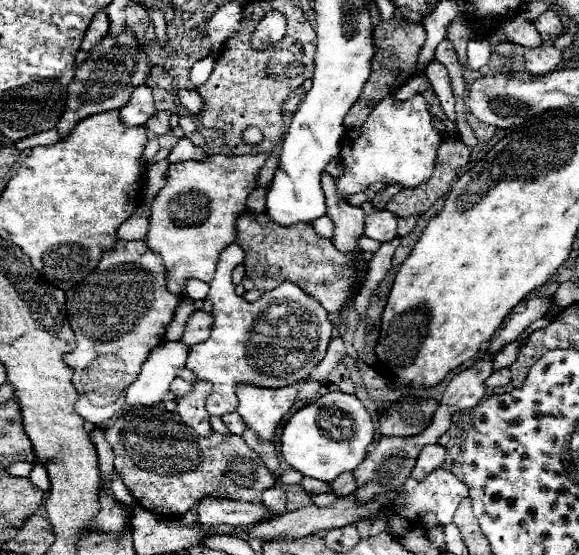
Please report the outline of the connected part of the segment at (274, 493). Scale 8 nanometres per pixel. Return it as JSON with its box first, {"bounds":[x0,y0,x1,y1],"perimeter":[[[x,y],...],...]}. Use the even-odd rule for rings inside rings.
{"bounds":[262,487,286,513],"perimeter":[[[272,487],[262,493],[264,505],[272,509],[272,513],[284,513],[286,511],[286,493],[280,487]]]}

